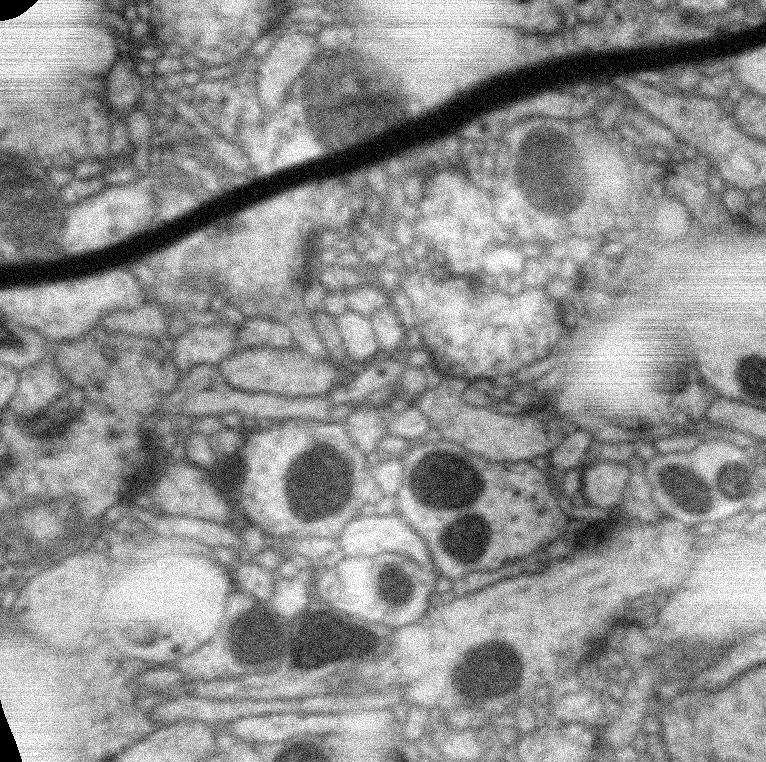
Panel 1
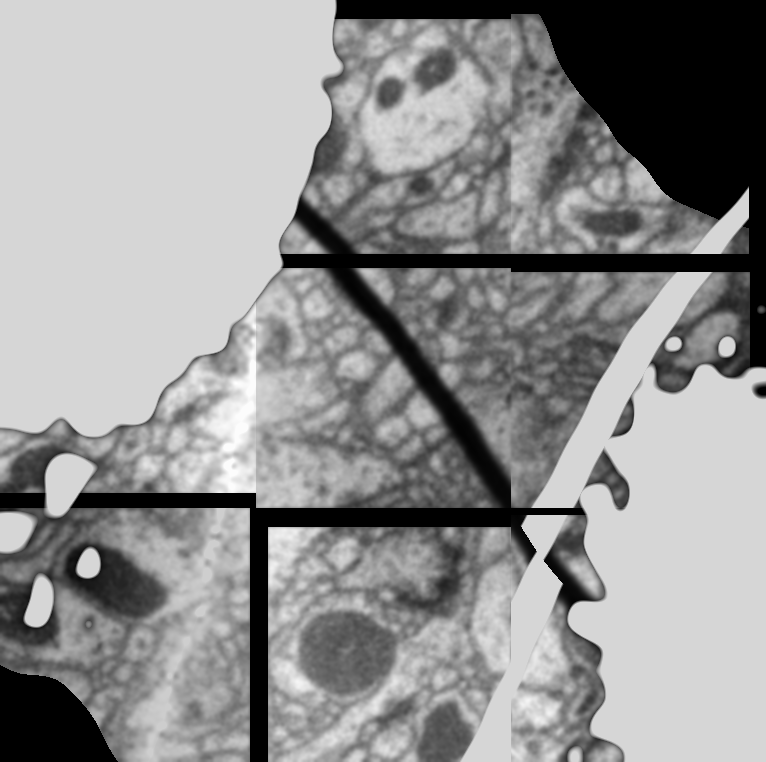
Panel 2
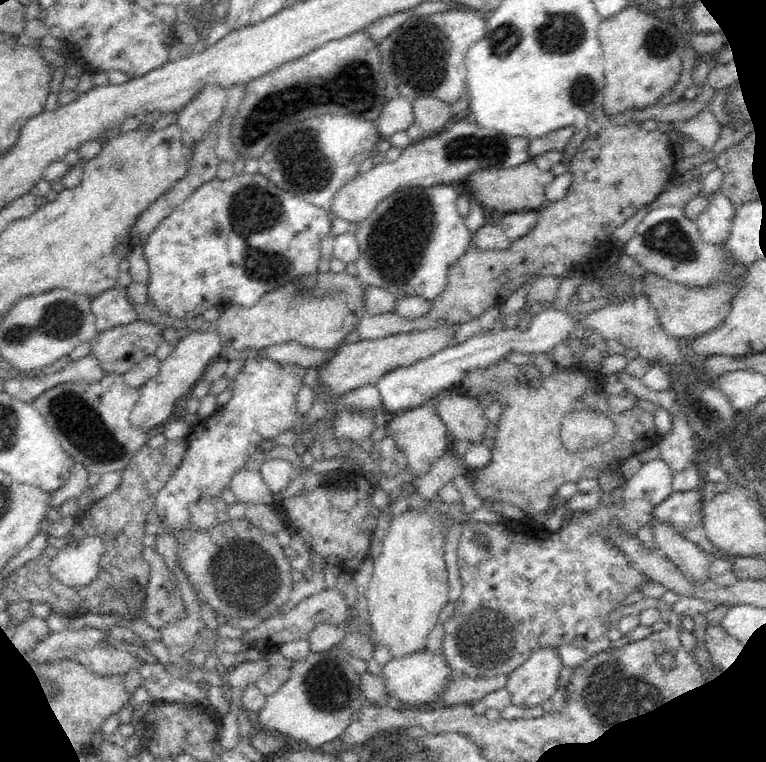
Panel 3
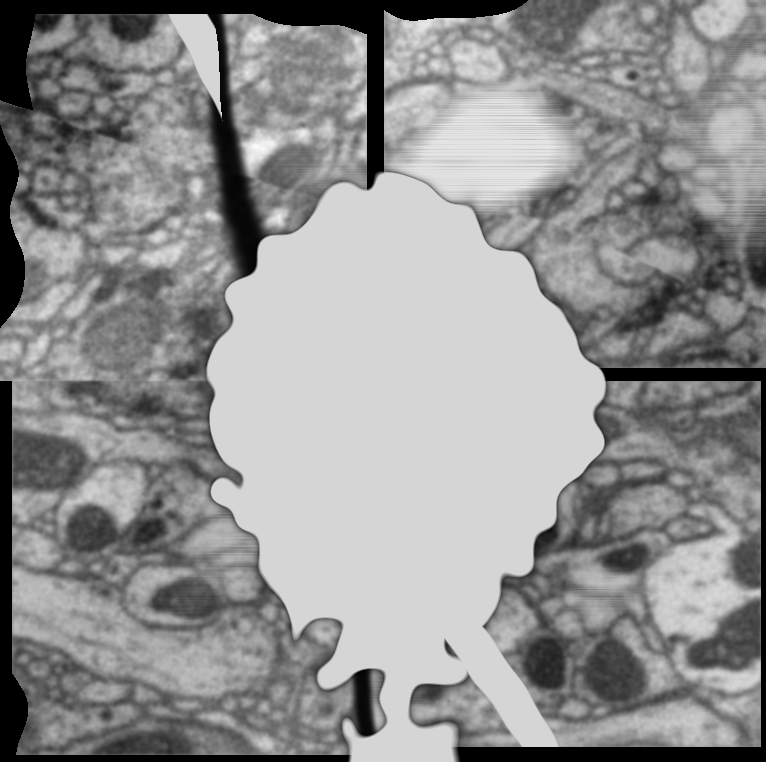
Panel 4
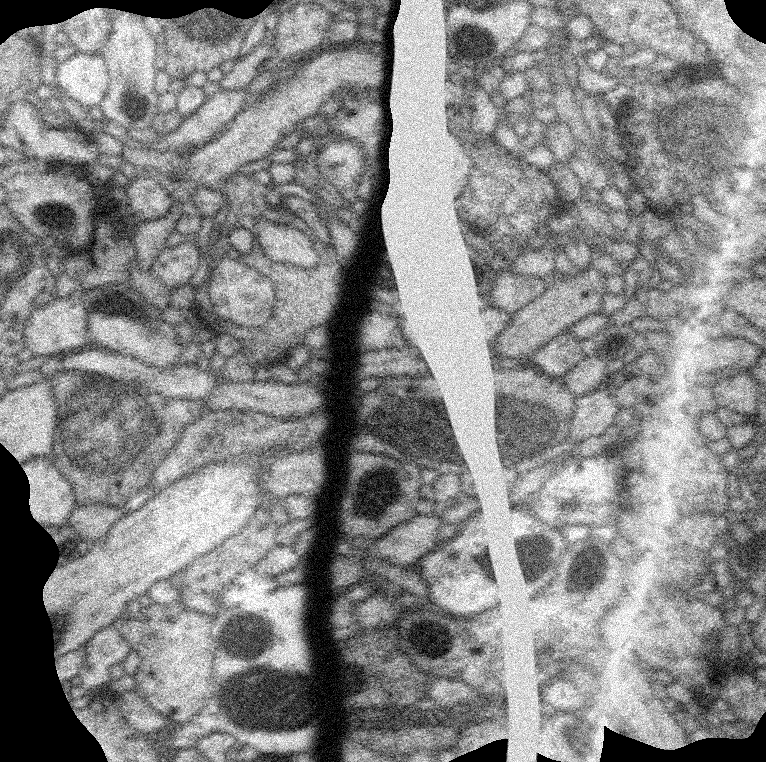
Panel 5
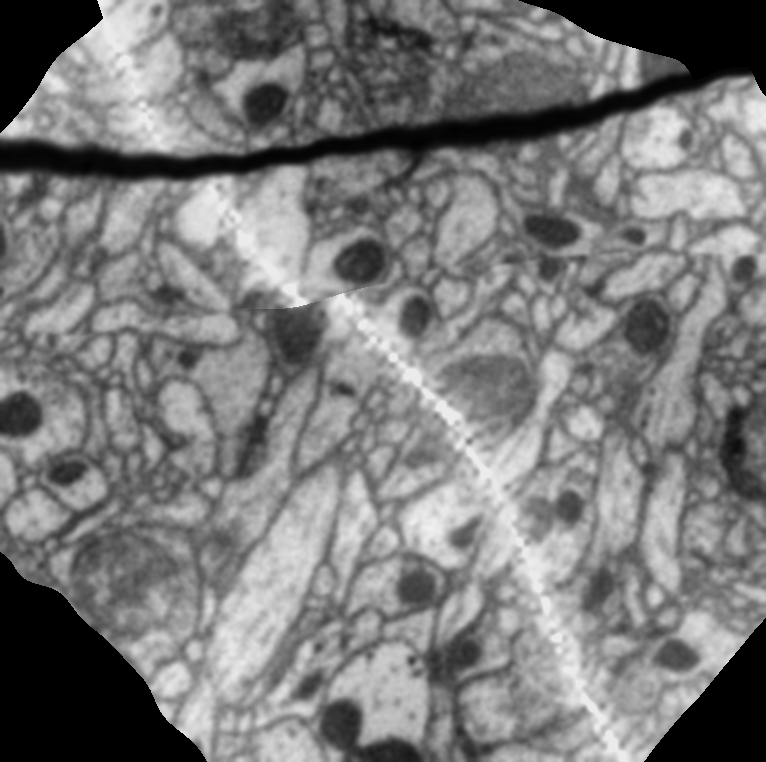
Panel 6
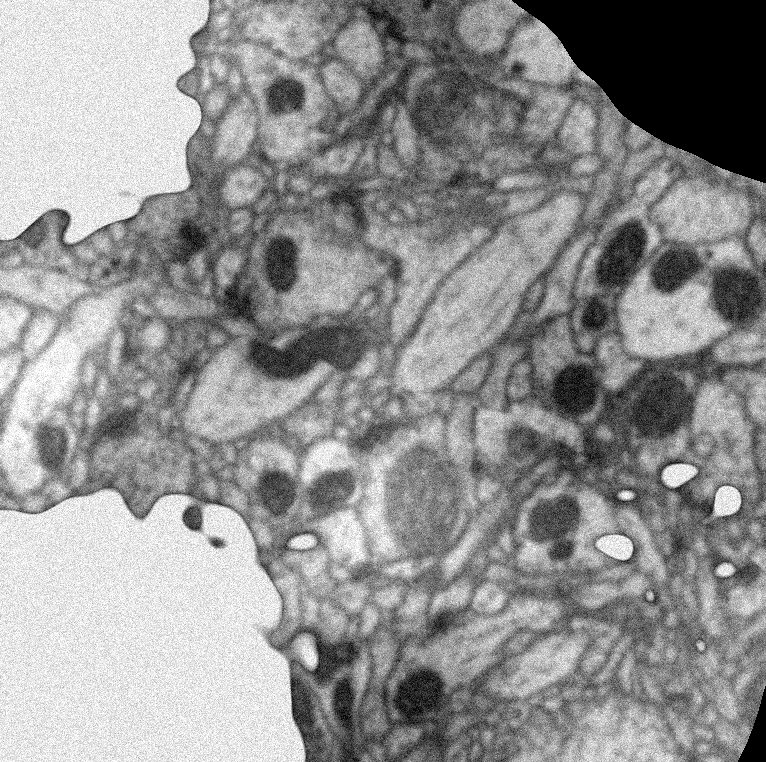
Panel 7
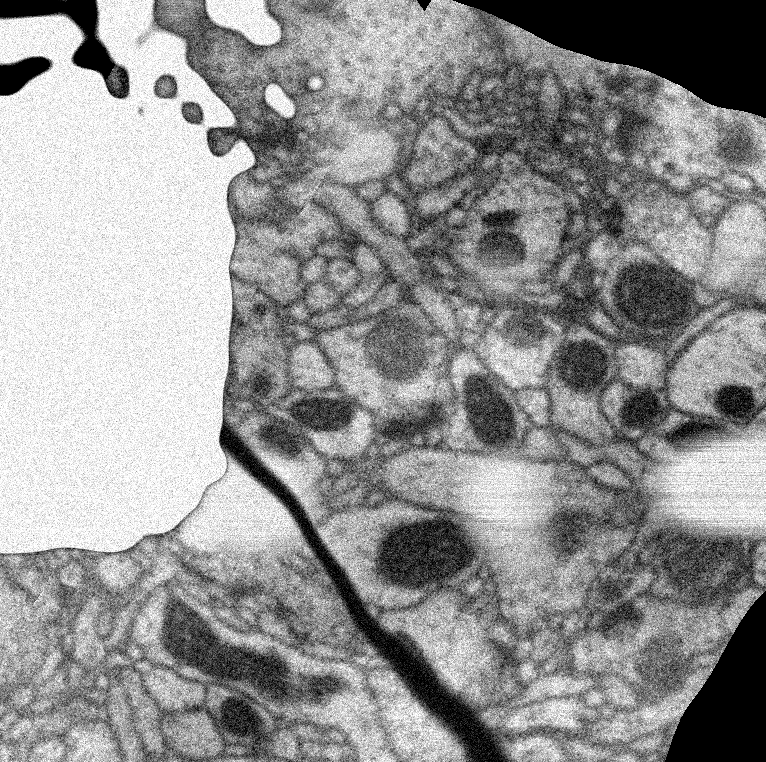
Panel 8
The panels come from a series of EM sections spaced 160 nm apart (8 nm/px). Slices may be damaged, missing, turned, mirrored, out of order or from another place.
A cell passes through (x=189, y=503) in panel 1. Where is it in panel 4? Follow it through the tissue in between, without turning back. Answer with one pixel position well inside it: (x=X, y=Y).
(x=649, y=505)

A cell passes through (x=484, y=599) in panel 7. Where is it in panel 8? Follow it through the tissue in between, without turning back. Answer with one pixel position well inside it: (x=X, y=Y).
(x=388, y=210)

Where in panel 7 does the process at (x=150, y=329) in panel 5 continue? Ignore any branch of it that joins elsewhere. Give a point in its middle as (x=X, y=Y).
(x=345, y=89)

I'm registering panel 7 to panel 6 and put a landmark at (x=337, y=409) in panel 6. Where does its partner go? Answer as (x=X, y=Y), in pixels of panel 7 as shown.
(x=384, y=373)

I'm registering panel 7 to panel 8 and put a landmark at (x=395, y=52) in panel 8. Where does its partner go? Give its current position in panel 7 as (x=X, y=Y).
(x=630, y=756)

